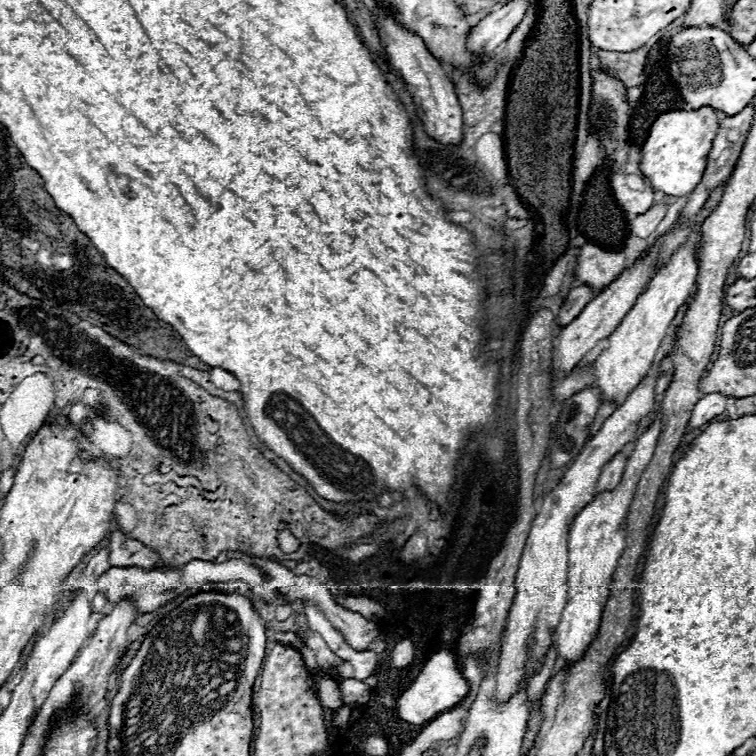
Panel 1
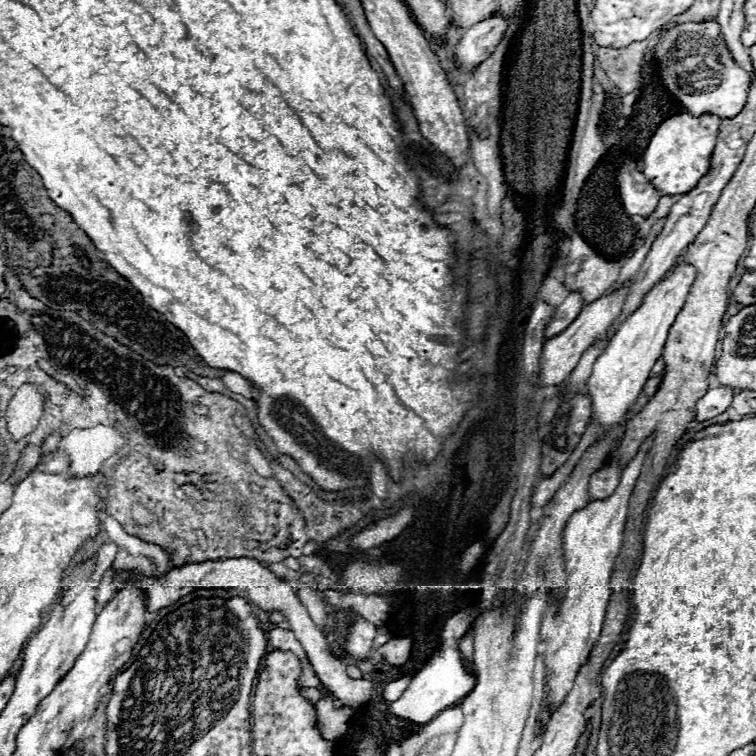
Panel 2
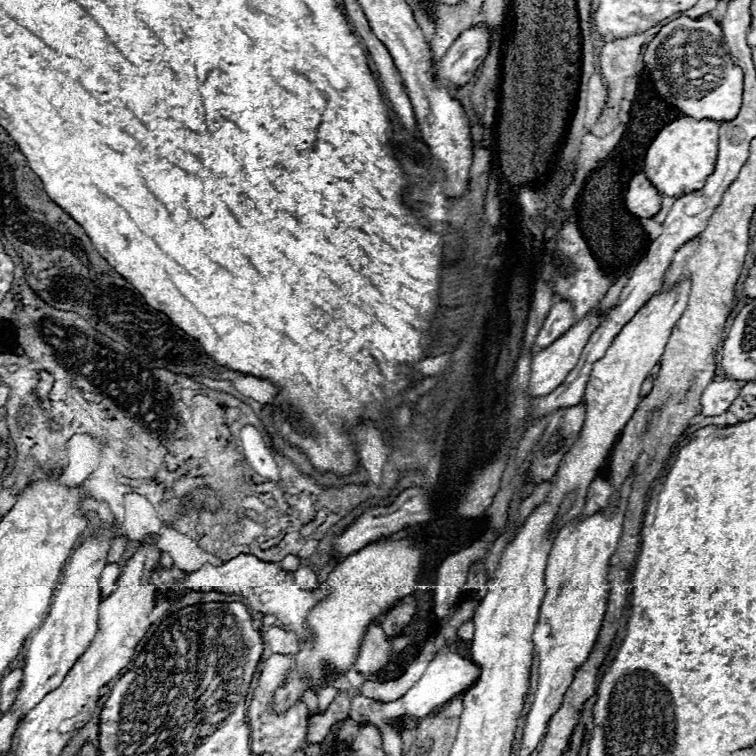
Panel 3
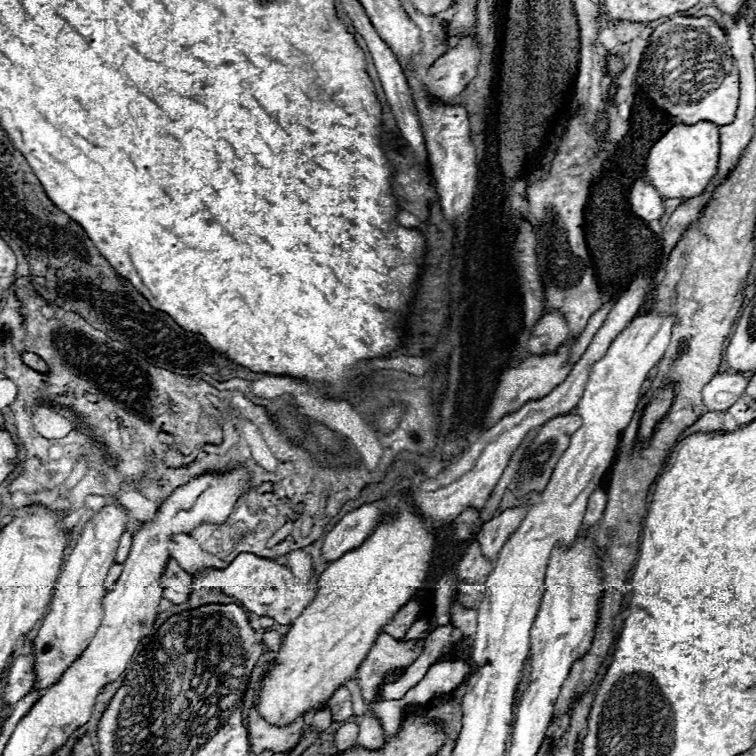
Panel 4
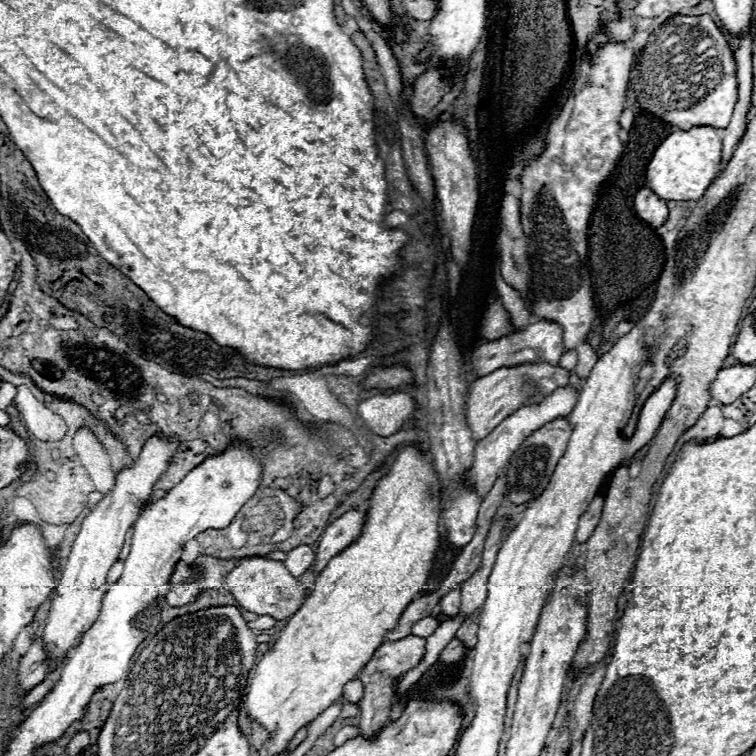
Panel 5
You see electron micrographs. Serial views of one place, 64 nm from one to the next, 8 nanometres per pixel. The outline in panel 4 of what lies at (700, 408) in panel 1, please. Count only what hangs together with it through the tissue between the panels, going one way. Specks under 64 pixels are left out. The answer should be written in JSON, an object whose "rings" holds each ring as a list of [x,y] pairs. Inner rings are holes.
{"rings":[[[742,372],[716,374],[702,390],[706,408],[720,412],[730,408],[744,394],[750,378],[752,374],[742,374]]]}

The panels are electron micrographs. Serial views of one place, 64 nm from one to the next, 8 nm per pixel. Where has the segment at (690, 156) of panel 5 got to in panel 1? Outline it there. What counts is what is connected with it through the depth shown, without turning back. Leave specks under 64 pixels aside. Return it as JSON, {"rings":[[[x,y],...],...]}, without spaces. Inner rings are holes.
{"rings":[[[710,106],[690,112],[676,110],[658,116],[650,128],[640,158],[640,172],[648,178],[654,190],[664,192],[666,196],[686,196],[696,188],[706,170],[706,160],[718,132],[718,122],[718,114]]]}

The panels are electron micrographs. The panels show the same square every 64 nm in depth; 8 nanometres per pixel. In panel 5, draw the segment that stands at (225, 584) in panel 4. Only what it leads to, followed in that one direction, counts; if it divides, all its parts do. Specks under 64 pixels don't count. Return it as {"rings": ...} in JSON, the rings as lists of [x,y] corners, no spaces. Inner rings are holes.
{"rings":[[[242,558],[242,562],[226,576],[226,588],[238,600],[242,608],[254,614],[268,614],[276,620],[290,618],[306,600],[308,590],[286,570],[282,562],[264,560],[264,558]]]}

